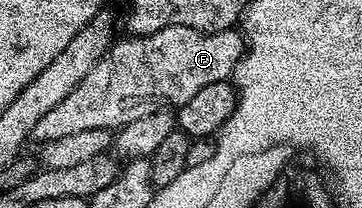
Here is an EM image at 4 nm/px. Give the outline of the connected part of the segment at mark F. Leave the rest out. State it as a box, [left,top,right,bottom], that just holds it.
[32,25,246,141]

